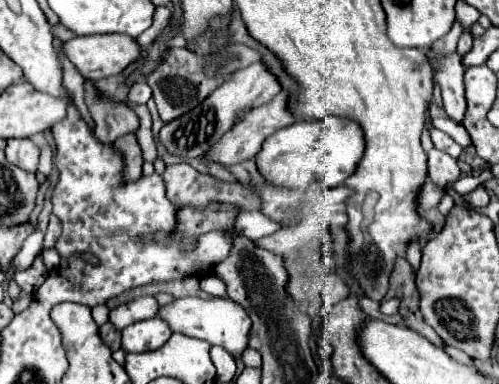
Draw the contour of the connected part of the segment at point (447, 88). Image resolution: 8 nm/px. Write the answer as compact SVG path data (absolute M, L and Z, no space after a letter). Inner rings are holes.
M452 53L444 59L440 59L438 69L434 71L434 81L442 87L442 99L444 99L444 111L446 115L462 123L466 113L466 97L464 97L464 67L460 67L460 55Z

